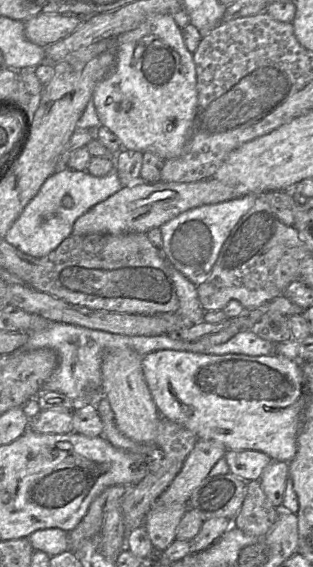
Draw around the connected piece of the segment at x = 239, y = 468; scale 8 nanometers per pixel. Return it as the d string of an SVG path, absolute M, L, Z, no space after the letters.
M227 450L224 458L228 463L229 472L247 483L259 480L273 461L267 454L254 450Z

